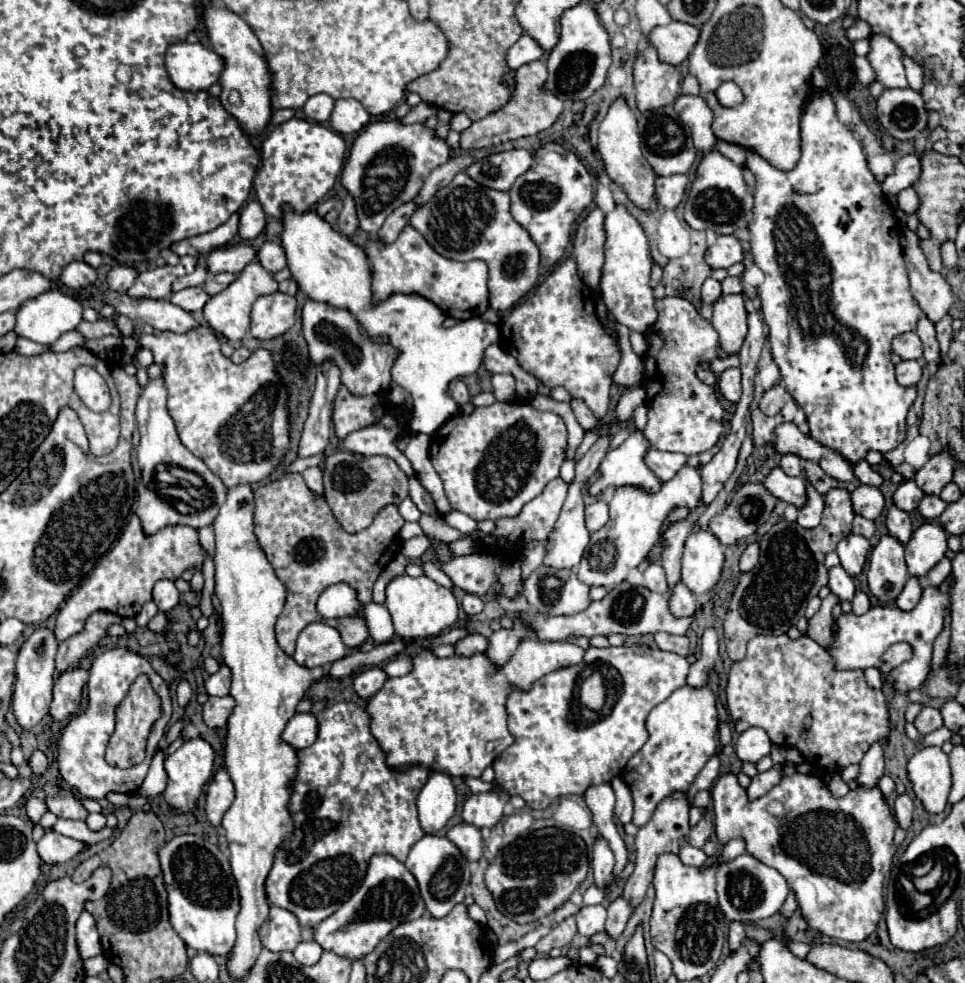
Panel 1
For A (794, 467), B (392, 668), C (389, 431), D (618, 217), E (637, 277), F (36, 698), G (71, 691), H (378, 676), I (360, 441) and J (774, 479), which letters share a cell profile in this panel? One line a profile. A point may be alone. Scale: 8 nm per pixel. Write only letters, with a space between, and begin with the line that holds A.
A
B
C I
D E
F
G
H
J

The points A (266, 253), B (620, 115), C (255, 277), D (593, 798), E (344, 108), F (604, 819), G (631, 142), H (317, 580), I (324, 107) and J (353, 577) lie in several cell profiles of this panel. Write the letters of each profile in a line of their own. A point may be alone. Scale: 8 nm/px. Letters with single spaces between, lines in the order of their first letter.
A
B G
C
D F
E
H J
I

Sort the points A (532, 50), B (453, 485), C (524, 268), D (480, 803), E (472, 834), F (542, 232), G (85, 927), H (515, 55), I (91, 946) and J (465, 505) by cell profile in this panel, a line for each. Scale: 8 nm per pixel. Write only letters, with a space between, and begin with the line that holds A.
A H
B J
C
D
E
F
G I

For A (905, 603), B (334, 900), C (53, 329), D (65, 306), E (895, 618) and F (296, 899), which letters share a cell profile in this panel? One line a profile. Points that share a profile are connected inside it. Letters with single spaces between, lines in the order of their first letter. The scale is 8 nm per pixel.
A
B F
C D
E

